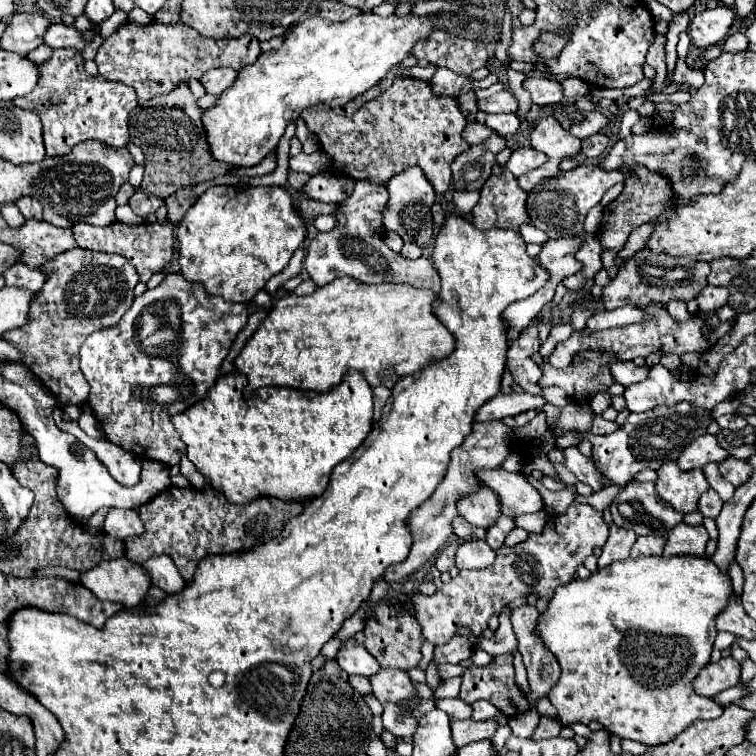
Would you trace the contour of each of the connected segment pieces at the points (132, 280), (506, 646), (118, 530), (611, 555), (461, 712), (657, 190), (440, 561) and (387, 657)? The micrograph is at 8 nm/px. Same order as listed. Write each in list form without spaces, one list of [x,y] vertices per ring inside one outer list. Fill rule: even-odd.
[[[84,248],[68,250],[42,268],[46,270],[48,280],[30,306],[28,324],[6,332],[4,338],[12,340],[12,344],[24,352],[22,362],[42,380],[62,406],[80,406],[86,402],[90,386],[80,372],[78,350],[88,334],[118,324],[132,306],[134,286],[140,278],[124,256],[88,252]]]
[[[504,608],[502,614],[500,614],[500,628],[496,630],[494,638],[486,640],[486,638],[478,638],[478,648],[486,650],[488,654],[496,656],[496,654],[514,654],[518,650],[518,640],[512,632],[512,626],[510,626],[510,610]]]
[[[112,508],[106,516],[106,526],[104,526],[106,536],[114,536],[120,540],[126,540],[130,536],[138,536],[144,532],[144,524],[138,516],[136,510],[118,510]]]
[[[612,524],[608,542],[604,544],[602,554],[598,558],[598,568],[608,568],[612,562],[626,560],[634,540],[636,540],[636,534],[630,528],[620,528],[620,526]]]
[[[442,698],[438,700],[438,708],[444,710],[450,720],[466,720],[472,716],[472,706],[464,704],[460,698]]]
[[[632,166],[632,168],[622,168],[622,170],[630,172],[630,176],[624,180],[622,194],[604,208],[602,224],[598,228],[598,236],[600,236],[602,248],[604,248],[602,250],[602,262],[604,262],[604,268],[606,268],[610,278],[614,278],[618,272],[616,258],[618,258],[618,252],[624,248],[630,232],[644,222],[650,222],[650,220],[654,222],[664,212],[664,204],[674,200],[672,190],[668,186],[668,180],[664,180],[660,174],[654,174],[644,166]]]
[[[452,540],[452,542],[440,552],[440,556],[436,558],[436,568],[438,568],[440,572],[448,572],[448,570],[454,566],[454,554],[456,554],[456,548],[458,548],[460,542],[462,542],[462,540]]]
[[[378,604],[372,616],[366,620],[364,634],[366,650],[378,660],[378,664],[382,664],[382,668],[400,668],[408,672],[410,668],[420,666],[422,660],[420,648],[424,644],[424,634],[418,620],[404,604]]]

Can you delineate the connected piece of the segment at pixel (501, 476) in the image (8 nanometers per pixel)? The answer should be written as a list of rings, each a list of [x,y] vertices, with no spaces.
[[[496,468],[476,472],[476,476],[480,476],[480,480],[500,496],[502,512],[506,516],[518,518],[544,510],[544,500],[540,492],[526,480],[524,474],[514,474],[506,472],[504,468]]]

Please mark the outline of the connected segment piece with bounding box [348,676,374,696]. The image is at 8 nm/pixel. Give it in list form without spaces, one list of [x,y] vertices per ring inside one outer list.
[[[350,676],[348,680],[350,680],[350,684],[352,684],[360,694],[366,694],[366,696],[368,696],[368,694],[370,694],[370,696],[374,694],[374,692],[372,692],[372,686],[368,684],[368,678],[364,678],[364,676]]]

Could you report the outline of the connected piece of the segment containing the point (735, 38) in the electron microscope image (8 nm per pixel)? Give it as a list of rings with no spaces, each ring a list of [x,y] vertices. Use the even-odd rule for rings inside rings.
[[[740,32],[730,34],[730,36],[722,42],[722,52],[732,52],[732,54],[736,54],[736,52],[744,52],[744,50],[748,50],[748,38],[746,38],[744,34],[740,34]]]

